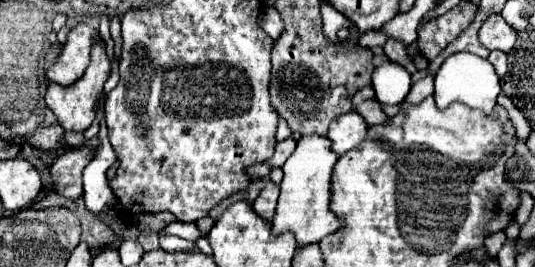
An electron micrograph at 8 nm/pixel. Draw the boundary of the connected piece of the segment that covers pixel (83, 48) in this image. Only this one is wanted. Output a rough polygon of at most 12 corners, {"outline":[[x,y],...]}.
{"outline":[[88,24],[70,30],[48,80],[70,86],[90,66],[100,36]]}

